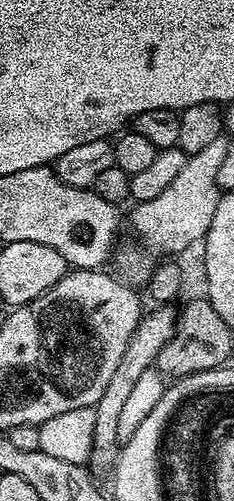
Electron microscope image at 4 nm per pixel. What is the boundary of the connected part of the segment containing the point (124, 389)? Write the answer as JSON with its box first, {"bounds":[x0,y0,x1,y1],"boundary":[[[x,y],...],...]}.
{"bounds":[86,303,177,479],"boundary":[[[160,303],[143,314],[134,331],[130,335],[130,343],[126,343],[126,353],[122,355],[122,361],[118,363],[118,371],[114,371],[110,383],[106,383],[106,391],[102,391],[102,399],[94,406],[94,443],[90,447],[90,455],[86,462],[86,468],[96,479],[111,478],[116,468],[116,461],[120,458],[122,443],[118,439],[118,418],[126,398],[131,394],[132,389],[137,385],[138,379],[143,373],[149,372],[155,366],[159,352],[166,347],[175,333],[177,323],[177,310],[168,303]]]}

